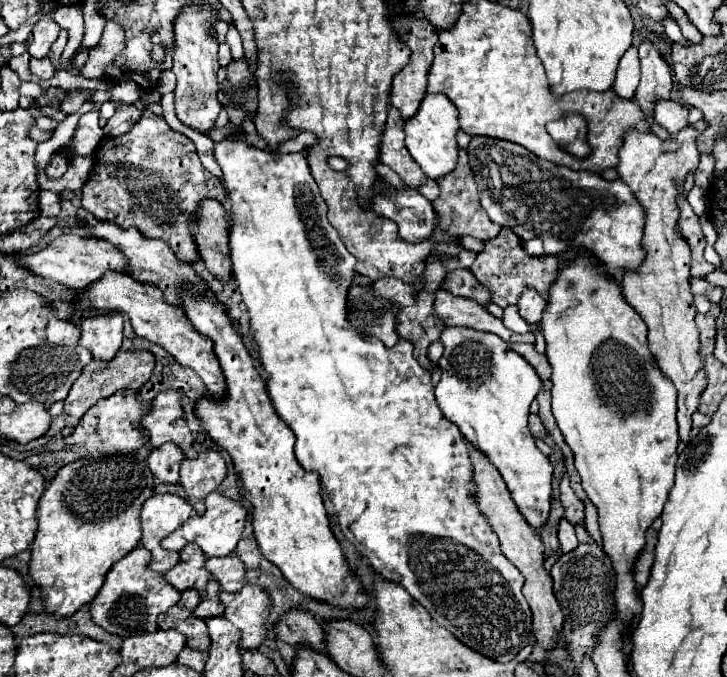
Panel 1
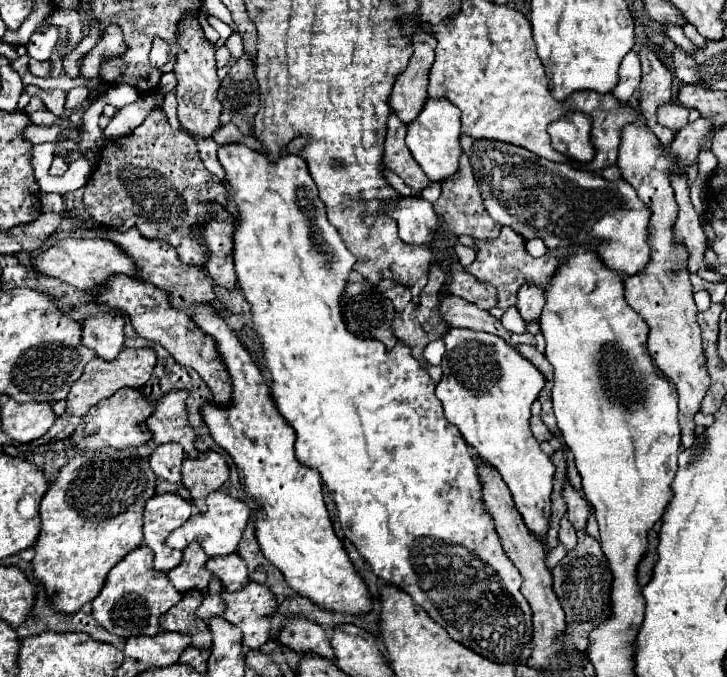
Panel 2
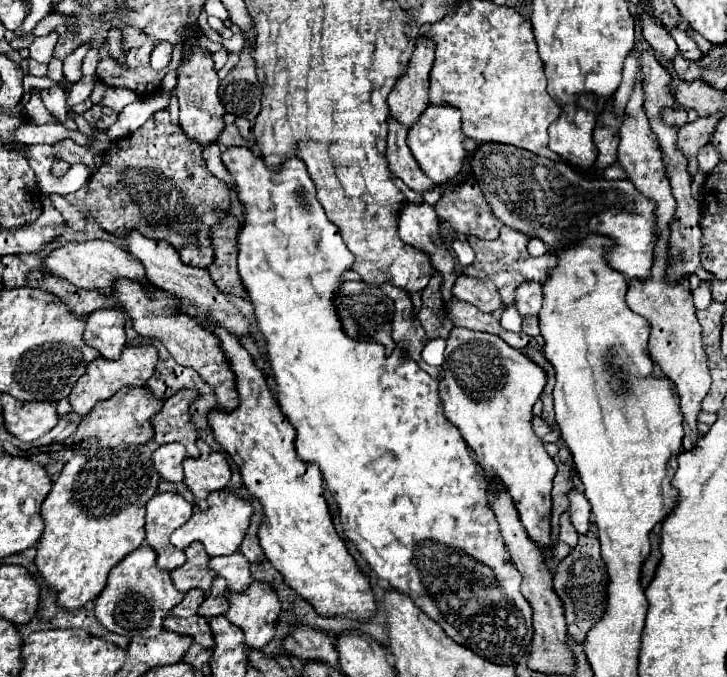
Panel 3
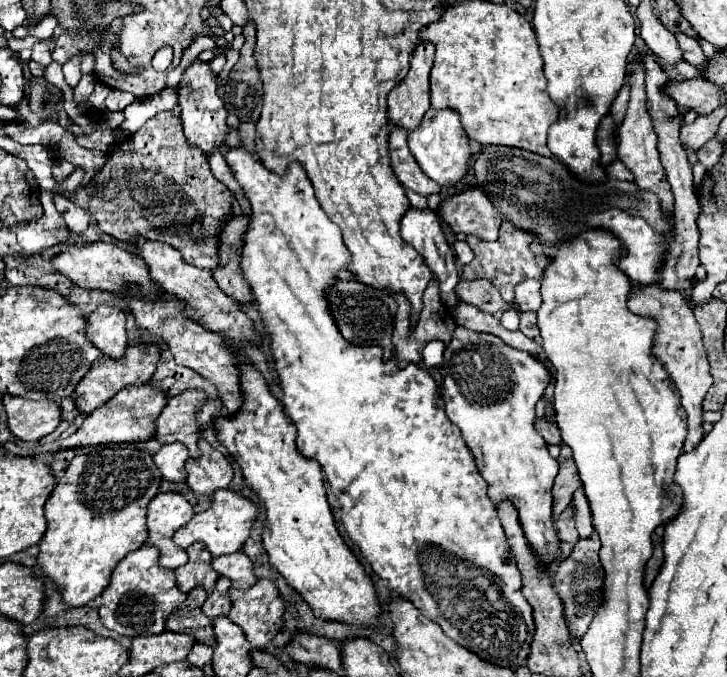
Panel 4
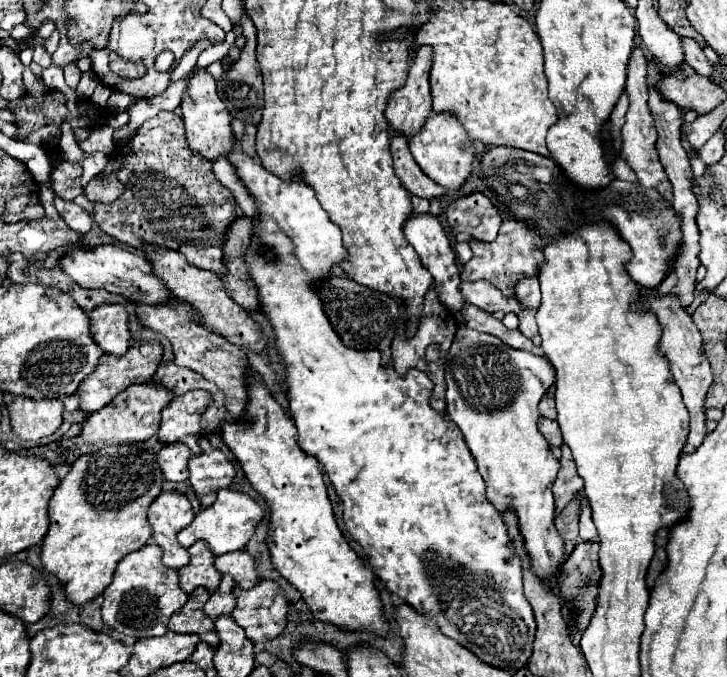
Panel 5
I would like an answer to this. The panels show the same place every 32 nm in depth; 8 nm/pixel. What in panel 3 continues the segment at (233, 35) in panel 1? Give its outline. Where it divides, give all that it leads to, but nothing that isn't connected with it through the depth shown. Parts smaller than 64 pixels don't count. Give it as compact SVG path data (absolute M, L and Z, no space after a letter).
M234 34L232 38L222 40L222 44L224 44L224 48L226 48L228 52L240 54L242 48L244 48L244 36L242 36L242 34Z

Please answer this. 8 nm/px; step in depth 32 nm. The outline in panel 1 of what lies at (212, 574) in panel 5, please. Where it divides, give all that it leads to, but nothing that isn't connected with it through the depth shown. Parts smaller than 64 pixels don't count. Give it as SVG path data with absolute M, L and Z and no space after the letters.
M188 544L180 550L180 562L164 574L164 578L178 590L184 592L188 588L198 590L204 594L206 582L212 578L210 572L204 568L206 556L200 552L196 544Z

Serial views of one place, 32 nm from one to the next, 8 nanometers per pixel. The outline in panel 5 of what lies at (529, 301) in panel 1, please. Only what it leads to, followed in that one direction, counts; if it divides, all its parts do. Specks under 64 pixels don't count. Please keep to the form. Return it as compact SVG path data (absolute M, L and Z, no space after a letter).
M524 278L516 284L516 300L522 308L538 308L540 306L540 282L538 278Z

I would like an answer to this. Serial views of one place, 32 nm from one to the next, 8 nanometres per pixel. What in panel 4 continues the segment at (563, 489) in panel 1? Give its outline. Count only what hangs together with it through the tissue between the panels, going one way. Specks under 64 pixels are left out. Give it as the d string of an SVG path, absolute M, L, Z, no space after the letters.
M576 490L572 496L572 508L574 508L574 522L576 522L576 530L582 538L588 538L594 534L594 526L592 526L592 516L590 516L590 504L584 496L582 490Z

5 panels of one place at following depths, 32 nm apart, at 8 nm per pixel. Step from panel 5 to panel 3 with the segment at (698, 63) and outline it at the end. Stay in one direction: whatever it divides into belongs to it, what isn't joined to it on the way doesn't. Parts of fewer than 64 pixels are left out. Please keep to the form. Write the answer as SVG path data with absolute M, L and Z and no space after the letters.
M672 28L672 30L668 30L668 32L670 32L670 36L674 36L678 48L682 50L682 54L684 54L686 58L690 58L690 60L700 58L700 48L696 46L696 42L694 42L692 38L686 36L684 30L680 30L680 28Z

